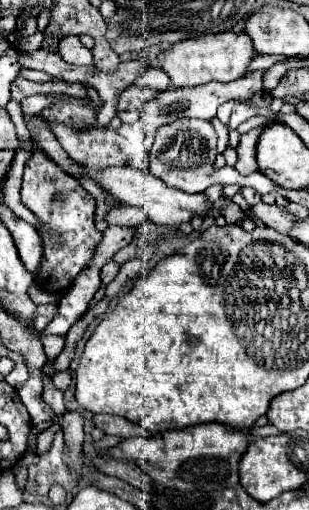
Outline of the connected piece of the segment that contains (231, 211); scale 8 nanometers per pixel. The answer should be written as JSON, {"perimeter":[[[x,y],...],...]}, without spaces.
{"perimeter":[[[223,199],[221,203],[223,203],[221,205],[221,215],[227,219],[227,223],[235,223],[237,219],[241,219],[241,207],[239,205],[235,205],[229,199]]]}

